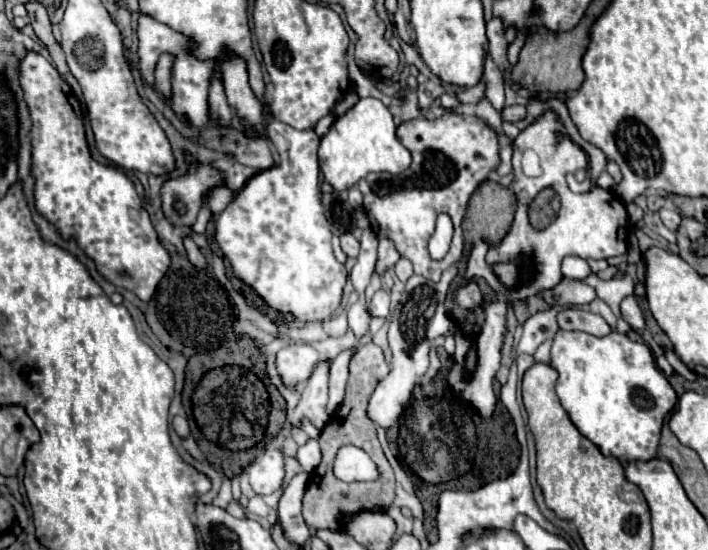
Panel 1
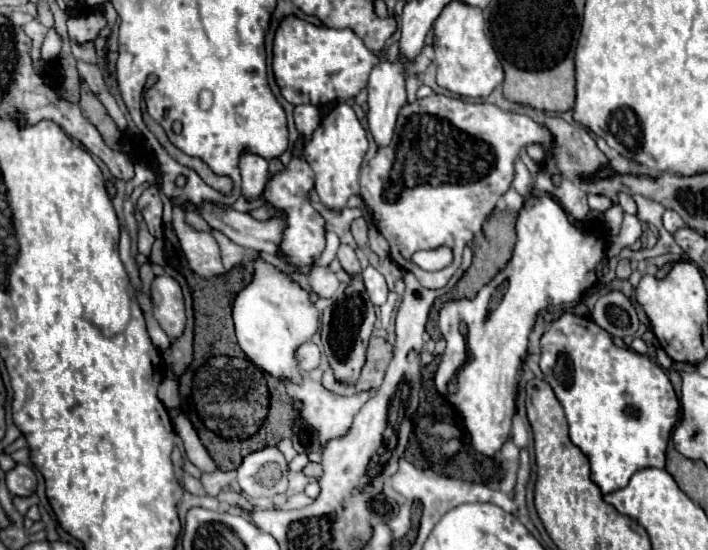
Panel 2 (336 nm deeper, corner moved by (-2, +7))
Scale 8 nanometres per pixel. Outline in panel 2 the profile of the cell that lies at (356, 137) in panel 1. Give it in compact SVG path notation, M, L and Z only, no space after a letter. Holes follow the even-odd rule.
M346 102L336 104L336 108L324 116L320 126L312 134L312 140L304 148L304 156L314 156L312 166L316 170L316 192L328 208L340 210L346 206L350 196L358 194L358 172L368 146L368 134L360 124L354 108Z

